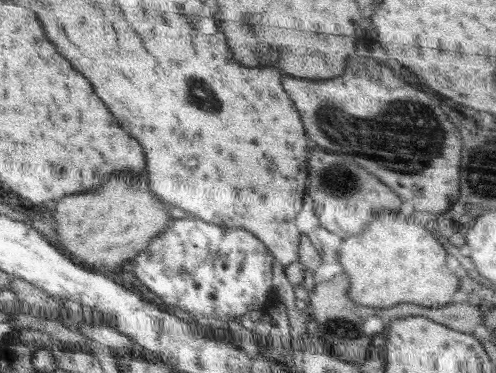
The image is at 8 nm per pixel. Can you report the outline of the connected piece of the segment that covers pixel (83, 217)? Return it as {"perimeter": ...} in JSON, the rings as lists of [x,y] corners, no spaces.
{"perimeter":[[[114,174],[106,186],[62,198],[54,210],[59,246],[64,252],[77,256],[82,264],[96,270],[116,266],[120,262],[130,263],[146,250],[153,238],[162,234],[173,220],[168,204],[148,190],[136,178],[130,180],[124,174]]]}

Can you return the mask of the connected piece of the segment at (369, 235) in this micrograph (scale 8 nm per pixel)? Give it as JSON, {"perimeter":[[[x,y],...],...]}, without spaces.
{"perimeter":[[[382,212],[376,216],[362,232],[342,239],[337,262],[349,276],[348,298],[356,304],[372,308],[390,308],[402,303],[442,308],[452,302],[452,294],[458,290],[460,274],[454,274],[446,265],[446,250],[436,242],[436,238],[416,222],[398,220],[394,212]]]}

